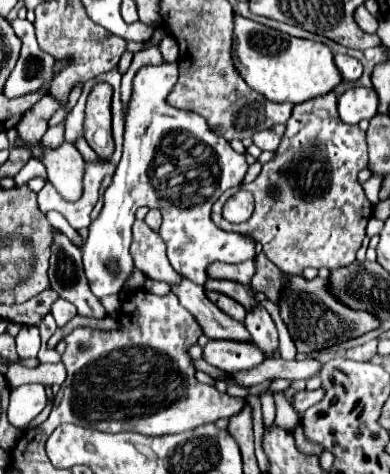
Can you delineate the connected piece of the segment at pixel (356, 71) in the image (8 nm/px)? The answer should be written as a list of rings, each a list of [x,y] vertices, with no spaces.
[[[334,54],[336,68],[342,76],[342,80],[358,80],[362,74],[362,64],[354,58],[348,58],[346,54]]]

